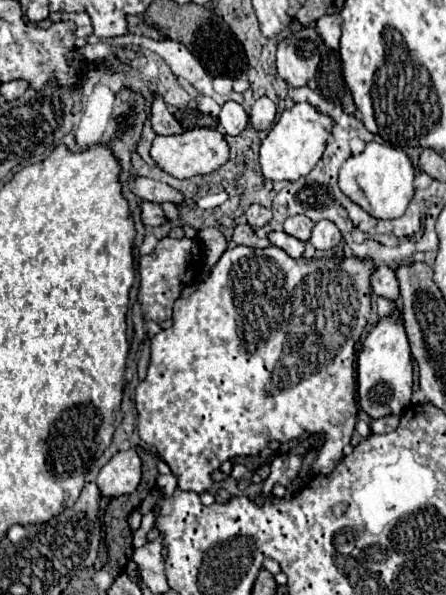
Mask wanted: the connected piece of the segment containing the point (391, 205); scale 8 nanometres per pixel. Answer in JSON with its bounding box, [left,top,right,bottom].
[338,141,414,219]

